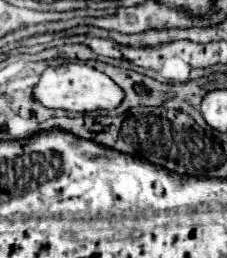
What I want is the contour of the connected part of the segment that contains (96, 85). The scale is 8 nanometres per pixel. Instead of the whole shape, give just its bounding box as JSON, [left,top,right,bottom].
[34,63,124,113]

